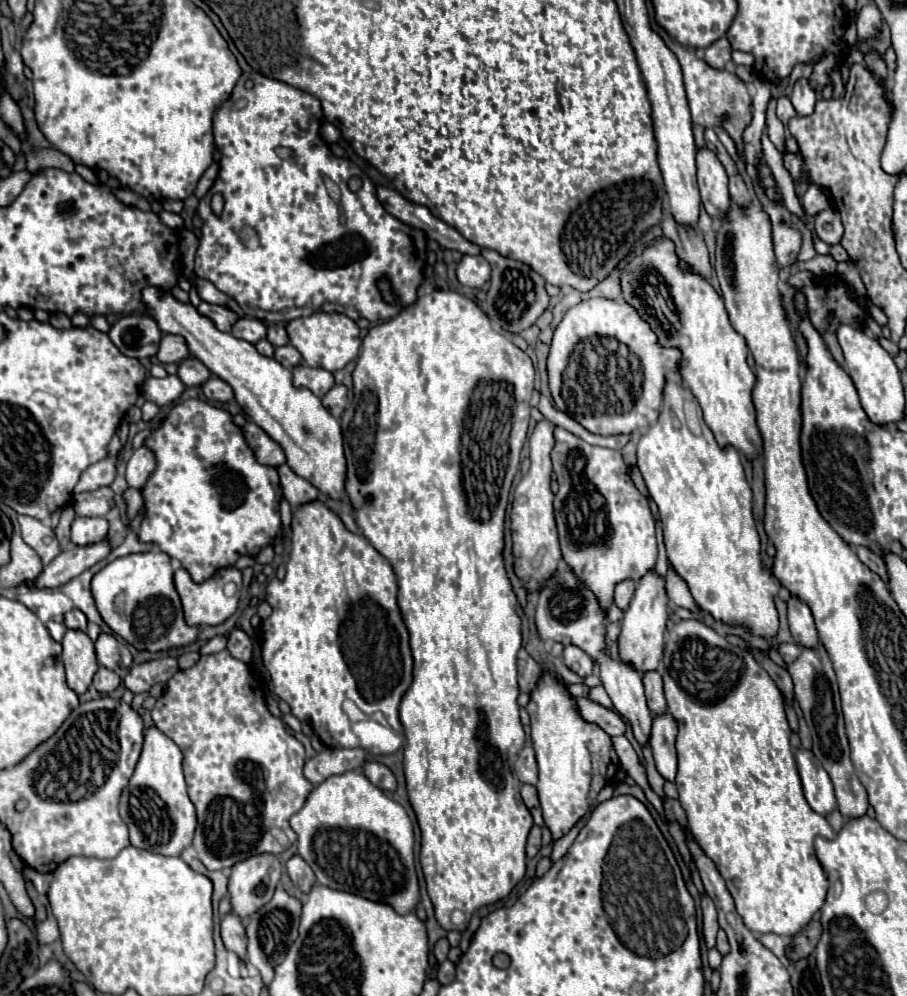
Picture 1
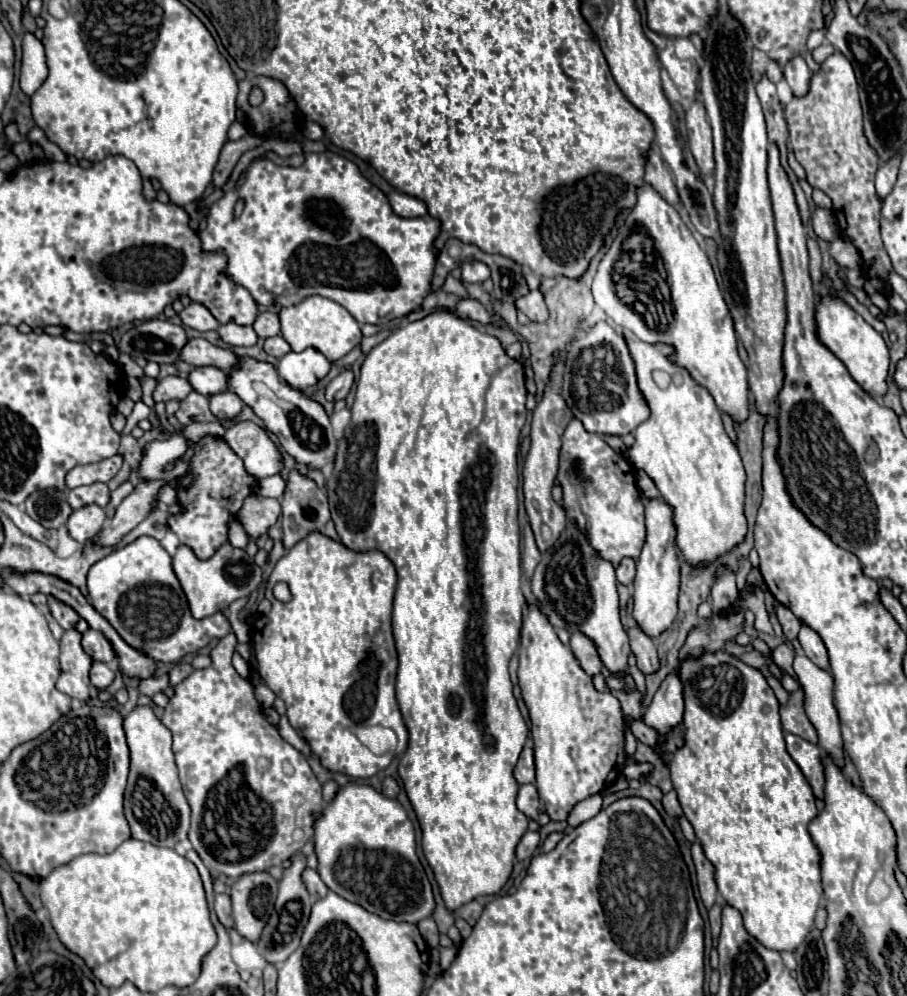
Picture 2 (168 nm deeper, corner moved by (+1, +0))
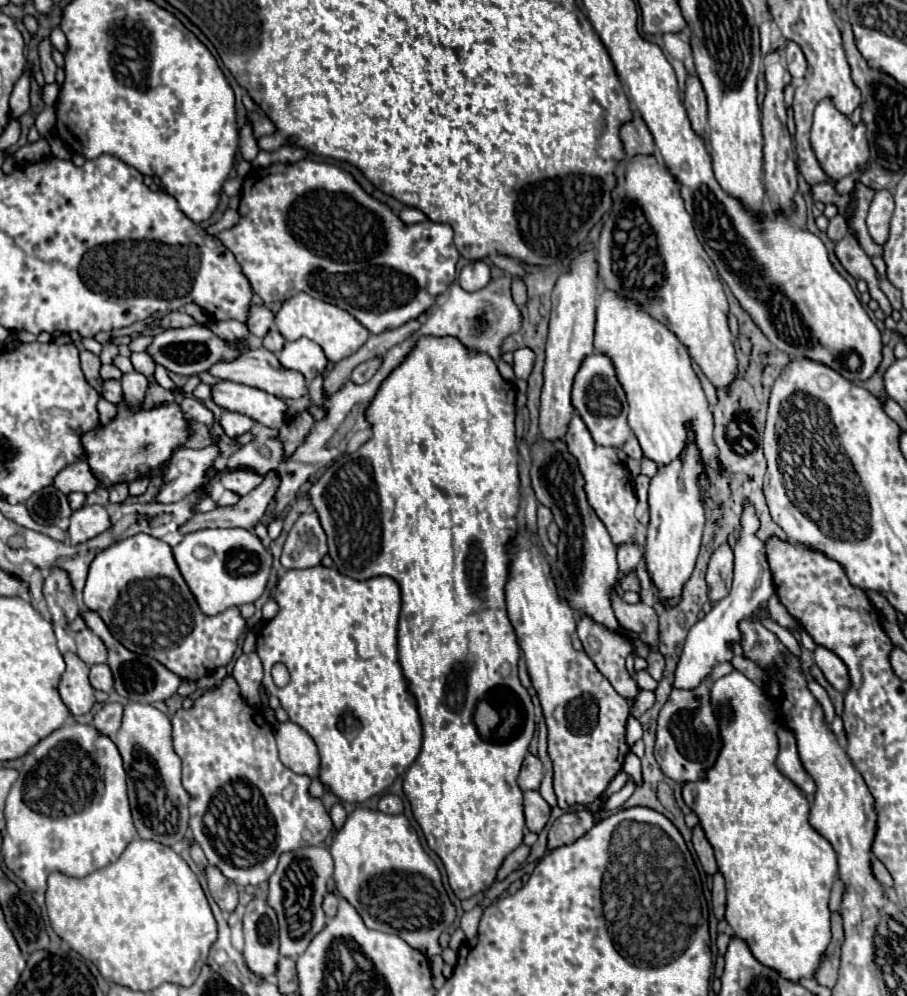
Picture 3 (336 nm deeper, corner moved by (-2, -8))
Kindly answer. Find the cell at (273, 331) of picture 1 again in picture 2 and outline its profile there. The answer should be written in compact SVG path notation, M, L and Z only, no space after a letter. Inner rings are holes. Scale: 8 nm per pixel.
M260 312L258 318L254 320L252 328L256 330L256 334L260 338L270 338L280 334L280 322L278 322L278 314L276 312Z

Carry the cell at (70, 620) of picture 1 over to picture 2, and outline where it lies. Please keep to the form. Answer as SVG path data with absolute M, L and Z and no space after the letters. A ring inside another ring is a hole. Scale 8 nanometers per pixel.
M48 596L48 608L50 608L50 614L54 616L54 620L56 620L64 630L74 628L76 622L78 622L78 618L80 618L68 604L62 604L60 600L54 600L54 596Z

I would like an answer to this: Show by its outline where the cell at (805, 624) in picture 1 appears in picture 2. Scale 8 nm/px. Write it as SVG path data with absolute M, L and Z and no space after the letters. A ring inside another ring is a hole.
M802 626L800 634L798 634L798 640L806 652L806 656L818 666L818 668L826 668L826 672L830 670L830 662L828 662L828 652L826 652L826 646L822 642L822 638L808 626Z

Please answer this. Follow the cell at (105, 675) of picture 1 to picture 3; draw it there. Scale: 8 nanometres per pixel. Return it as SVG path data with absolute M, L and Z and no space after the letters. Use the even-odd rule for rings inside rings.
M95 664L95 666L91 666L89 680L91 680L91 686L95 690L109 692L113 688L113 676L111 676L111 670L109 670L107 664Z

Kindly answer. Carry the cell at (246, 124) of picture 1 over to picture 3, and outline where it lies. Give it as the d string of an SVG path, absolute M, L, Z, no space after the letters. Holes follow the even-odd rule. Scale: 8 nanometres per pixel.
M299 160L295 164L269 164L265 168L253 168L245 180L243 180L243 190L241 190L241 202L239 202L239 224L223 230L217 234L217 240L221 240L221 244L231 250L241 266L241 272L245 274L245 278L249 280L251 288L255 294L261 296L261 292L271 292L275 294L275 298L289 298L295 296L299 292L305 292L317 300L335 304L343 310L347 310L351 316L355 316L371 334L381 334L385 330L393 330L403 326L405 322L421 316L427 308L431 308L437 302L437 296L447 292L447 288L455 282L455 270L457 270L457 260L459 260L459 252L453 244L453 228L449 228L449 224L439 224L439 222L419 222L413 226L407 226L399 220L399 216L395 216L391 212L391 208L379 200L375 200L373 196L369 196L359 184L357 180L345 172L343 168L335 166L335 164L327 164L327 162L315 162L315 160Z

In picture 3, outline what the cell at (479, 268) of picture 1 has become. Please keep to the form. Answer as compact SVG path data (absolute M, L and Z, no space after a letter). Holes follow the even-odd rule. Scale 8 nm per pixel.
M473 262L469 266L465 266L459 274L459 284L463 290L467 292L475 292L485 288L485 284L491 282L491 268L485 262Z

